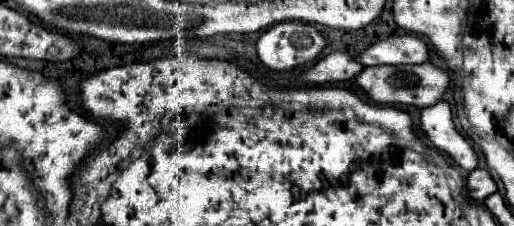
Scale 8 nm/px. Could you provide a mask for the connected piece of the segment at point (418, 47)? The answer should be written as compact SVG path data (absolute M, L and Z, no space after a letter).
M413 34L391 36L373 46L369 46L359 62L365 66L375 64L425 64L429 62L429 46Z

